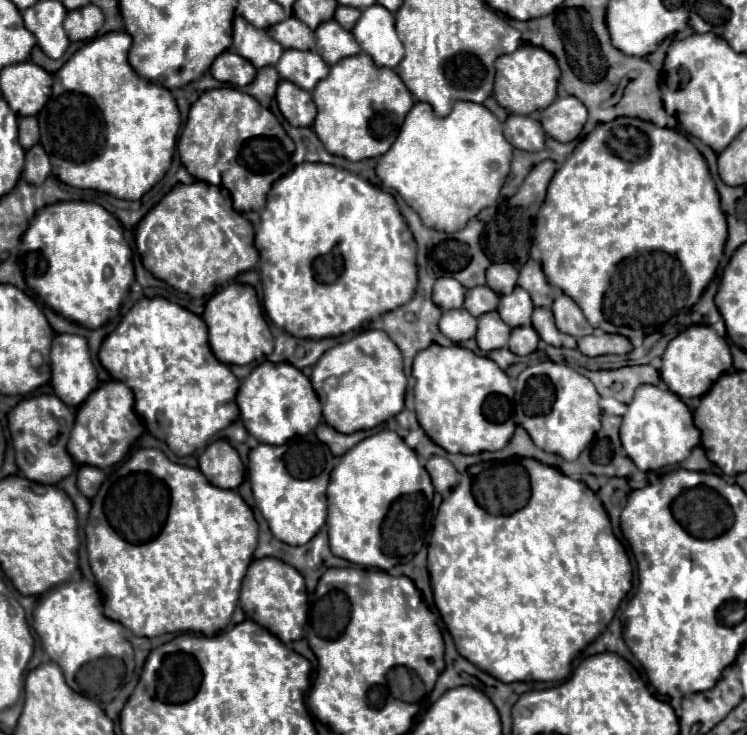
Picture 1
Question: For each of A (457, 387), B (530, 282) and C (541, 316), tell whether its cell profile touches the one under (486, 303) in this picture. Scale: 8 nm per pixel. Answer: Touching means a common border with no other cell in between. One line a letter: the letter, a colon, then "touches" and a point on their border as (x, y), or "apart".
A: apart
B: apart
C: apart

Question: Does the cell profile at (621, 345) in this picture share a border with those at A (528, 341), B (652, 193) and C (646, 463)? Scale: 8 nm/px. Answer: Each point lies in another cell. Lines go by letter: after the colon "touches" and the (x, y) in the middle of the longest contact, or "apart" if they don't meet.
A: apart
B: touches (615, 333)
C: apart

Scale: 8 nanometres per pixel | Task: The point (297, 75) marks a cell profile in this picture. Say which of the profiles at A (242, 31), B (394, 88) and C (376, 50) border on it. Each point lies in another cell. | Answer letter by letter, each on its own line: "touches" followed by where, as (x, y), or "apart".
A: touches (279, 58)
B: touches (321, 79)
C: apart

